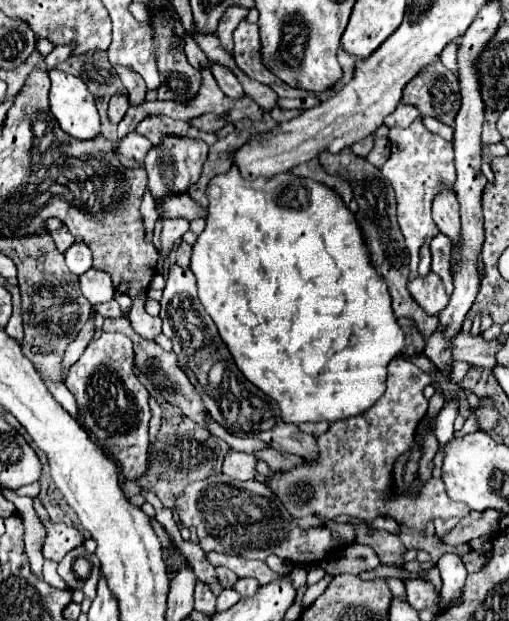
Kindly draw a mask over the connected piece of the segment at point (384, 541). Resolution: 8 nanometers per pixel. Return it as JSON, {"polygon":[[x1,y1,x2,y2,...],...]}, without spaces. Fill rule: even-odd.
{"polygon":[[356,524,356,536,360,544,368,544,374,548,374,552,380,558,380,564,384,566,396,566,396,568,404,568,404,544,396,534,378,530,374,534,368,532,368,528,364,524]]}

